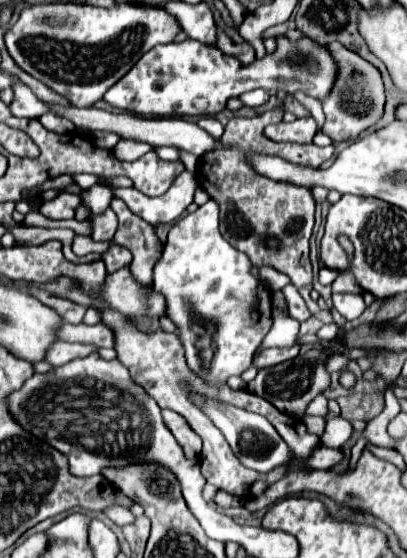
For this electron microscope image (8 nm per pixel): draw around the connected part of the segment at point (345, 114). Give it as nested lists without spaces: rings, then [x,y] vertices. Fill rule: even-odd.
[[[331,42],[325,46],[337,64],[337,78],[331,92],[321,100],[325,112],[323,132],[333,142],[347,142],[357,138],[363,130],[381,120],[385,108],[385,86],[381,72],[367,60],[363,60],[357,52],[347,50],[339,42]]]

